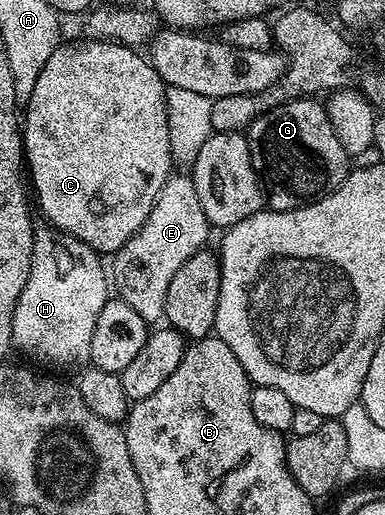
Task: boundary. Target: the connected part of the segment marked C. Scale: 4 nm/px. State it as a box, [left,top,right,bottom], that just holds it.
[21,40,173,255]

